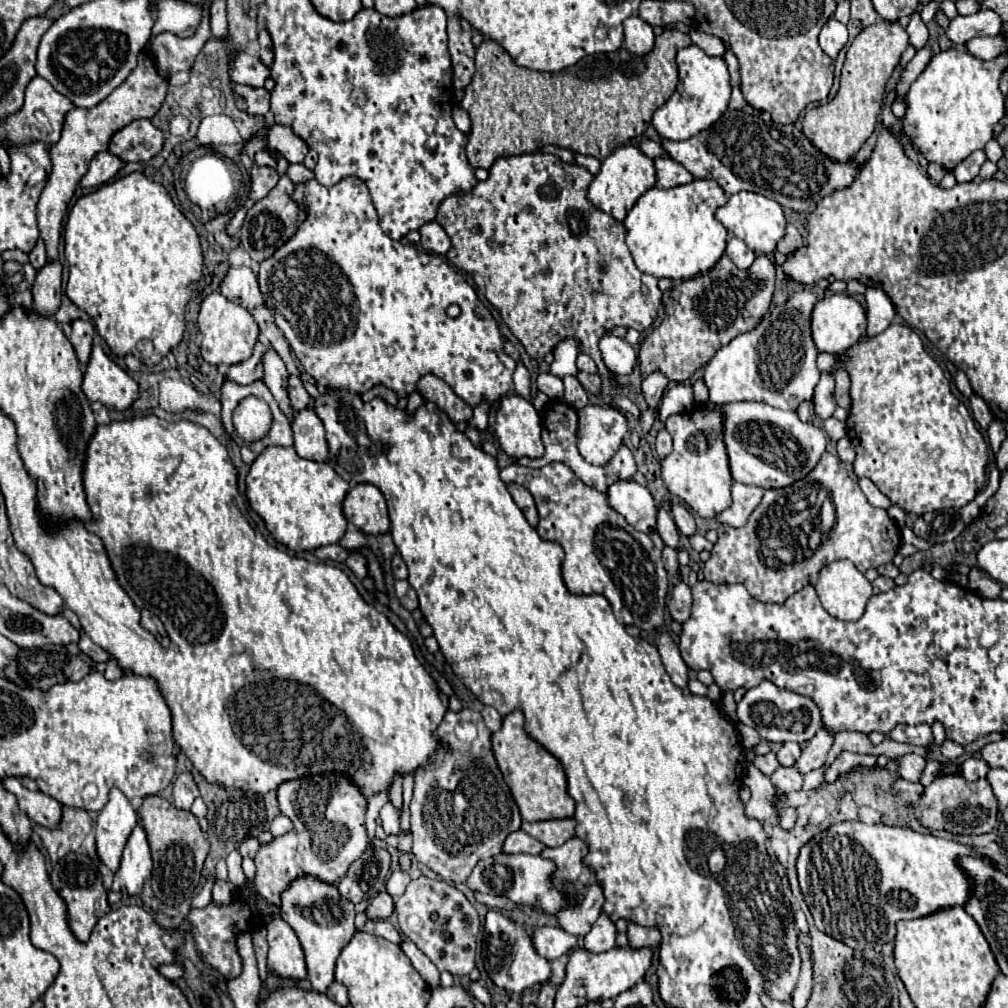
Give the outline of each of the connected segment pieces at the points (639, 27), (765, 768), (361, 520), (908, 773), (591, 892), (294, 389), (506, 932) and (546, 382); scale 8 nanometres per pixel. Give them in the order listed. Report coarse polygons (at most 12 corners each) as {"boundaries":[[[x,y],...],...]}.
{"boundaries":[[[640,17],[624,21],[624,47],[634,55],[652,51],[652,27]],[[774,753],[754,757],[754,767],[764,775],[778,769]],[[354,485],[342,503],[350,523],[368,535],[390,531],[384,495]],[[916,753],[902,757],[898,769],[906,781],[920,781],[926,759]],[[598,883],[554,917],[564,931],[584,937],[602,913]],[[290,375],[288,395],[296,411],[304,409],[310,401],[302,379]],[[494,909],[482,959],[496,987],[520,993],[550,979],[526,929]],[[540,373],[536,385],[550,399],[564,401],[564,385],[552,373]]]}

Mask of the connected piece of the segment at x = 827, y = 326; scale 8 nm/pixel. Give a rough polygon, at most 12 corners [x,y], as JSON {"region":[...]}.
{"region":[[848,293],[816,303],[818,351],[848,351],[866,333],[866,309]]}

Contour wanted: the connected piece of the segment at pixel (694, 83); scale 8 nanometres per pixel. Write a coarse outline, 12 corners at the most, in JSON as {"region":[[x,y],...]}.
{"region":[[678,51],[678,87],[654,113],[664,139],[684,141],[728,109],[722,57]]}

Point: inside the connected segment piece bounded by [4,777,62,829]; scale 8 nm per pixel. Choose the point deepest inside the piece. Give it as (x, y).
(41, 808)

